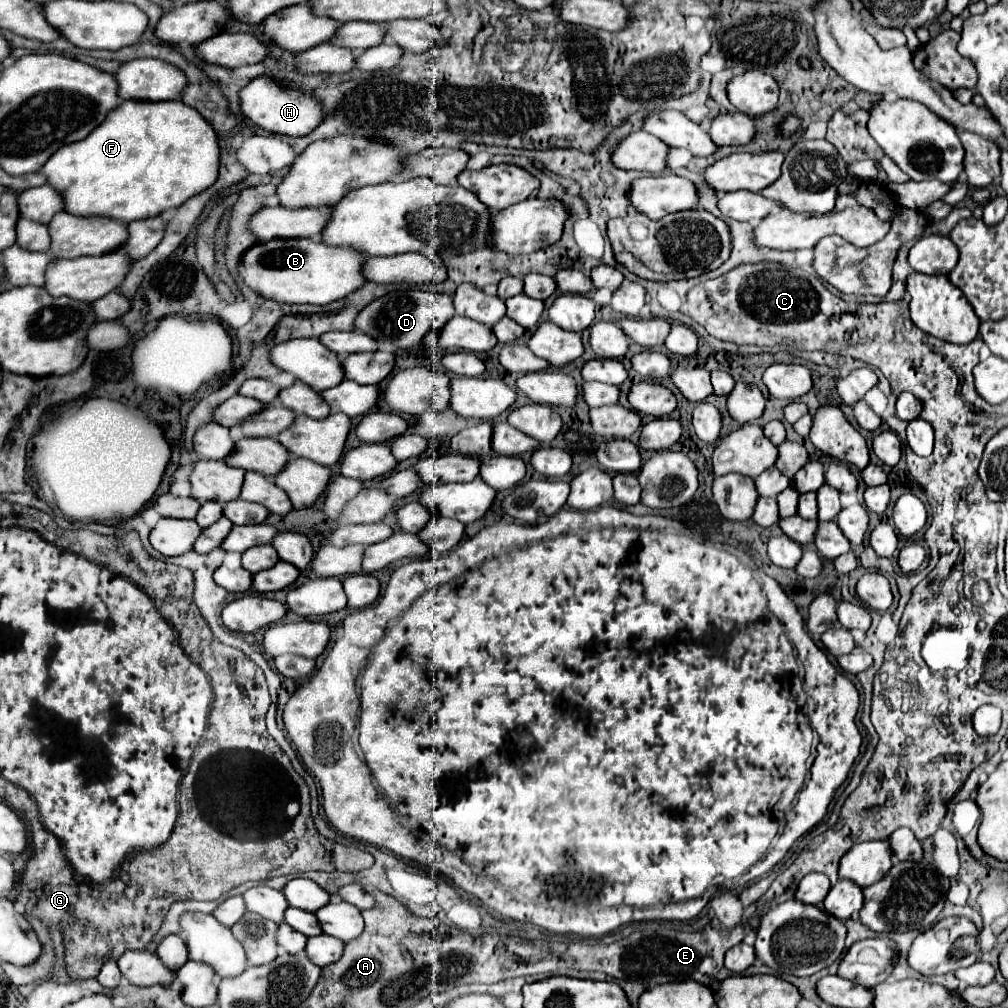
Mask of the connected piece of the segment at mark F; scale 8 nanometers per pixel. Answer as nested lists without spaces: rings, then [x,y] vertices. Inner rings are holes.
[[[125,100],[87,139],[63,147],[59,155],[51,155],[43,165],[43,175],[47,175],[47,181],[63,195],[65,211],[85,217],[107,215],[131,223],[179,207],[183,201],[211,187],[219,177],[219,143],[207,119],[181,100],[159,103]]]

